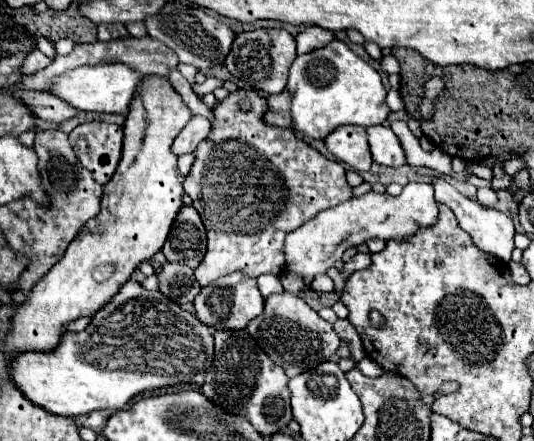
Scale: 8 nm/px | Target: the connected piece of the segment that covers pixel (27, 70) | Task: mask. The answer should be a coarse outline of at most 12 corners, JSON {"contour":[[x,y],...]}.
{"contour":[[41,50],[25,56],[19,74],[33,74],[49,60]]}

